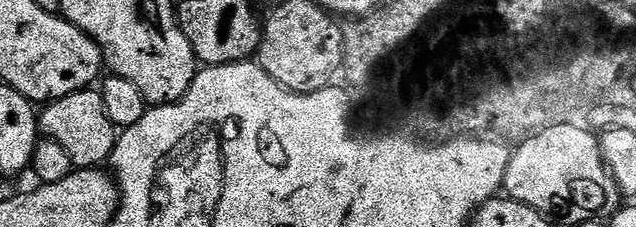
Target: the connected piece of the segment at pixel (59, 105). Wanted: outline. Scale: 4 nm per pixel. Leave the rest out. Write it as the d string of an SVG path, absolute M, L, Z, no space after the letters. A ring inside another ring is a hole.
M94 88L77 90L45 103L40 110L40 130L45 137L56 140L64 152L68 152L75 168L101 167L109 163L110 154L114 151L116 127L112 120L108 120L101 93Z

